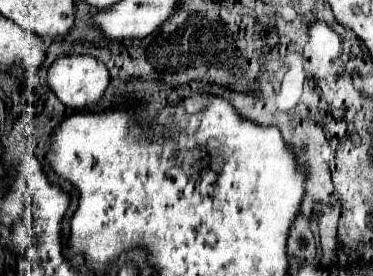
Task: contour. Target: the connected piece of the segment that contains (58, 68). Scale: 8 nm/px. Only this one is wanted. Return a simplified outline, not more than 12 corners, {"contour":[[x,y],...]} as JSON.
{"contour":[[58,56],[46,74],[68,108],[96,104],[108,68],[94,56]]}

